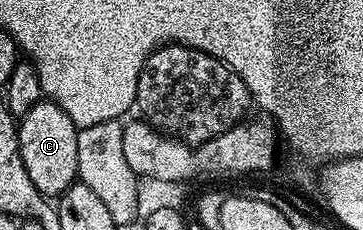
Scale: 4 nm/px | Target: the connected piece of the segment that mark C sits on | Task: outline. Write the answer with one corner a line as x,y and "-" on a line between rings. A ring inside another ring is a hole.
41,99
34,107
19,118
18,143
22,163
26,163
26,175
34,182
34,187
49,199
59,198
70,186
77,184
78,178
78,133
76,124
53,101

